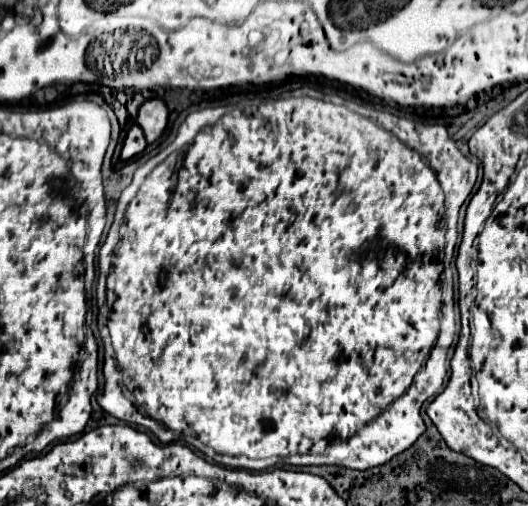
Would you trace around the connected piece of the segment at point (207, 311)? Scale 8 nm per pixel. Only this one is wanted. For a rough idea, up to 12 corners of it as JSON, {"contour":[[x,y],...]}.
{"contour":[[358,99],[190,113],[97,403],[209,460],[425,431],[477,181]]}

